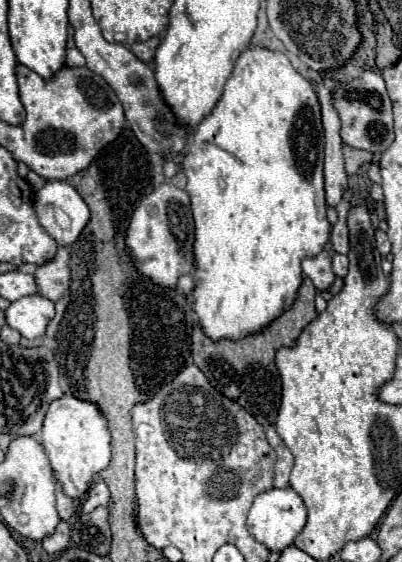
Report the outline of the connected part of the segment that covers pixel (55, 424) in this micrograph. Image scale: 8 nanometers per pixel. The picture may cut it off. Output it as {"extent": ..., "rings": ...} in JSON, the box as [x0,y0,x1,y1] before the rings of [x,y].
{"extent":[40,395,110,499],"rings":[[[64,395],[50,403],[44,419],[40,445],[48,455],[54,479],[70,499],[84,499],[94,477],[110,463],[110,431],[102,411],[72,395]]]}

